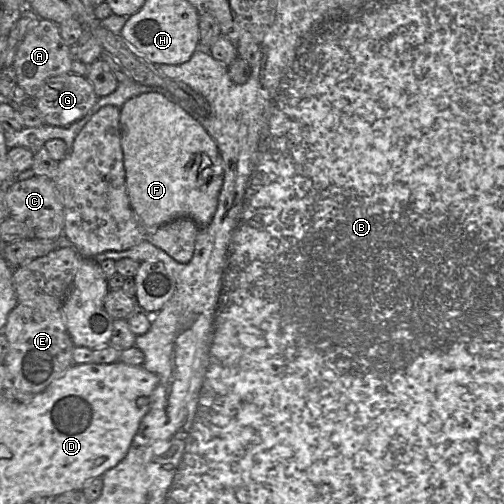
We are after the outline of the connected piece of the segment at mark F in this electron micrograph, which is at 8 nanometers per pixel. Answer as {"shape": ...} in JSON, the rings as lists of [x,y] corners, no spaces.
{"shape":[[[157,92],[129,99],[120,108],[121,147],[129,204],[146,231],[155,231],[177,218],[189,218],[198,227],[210,224],[223,182],[223,163],[215,141],[202,125],[171,97]]]}

